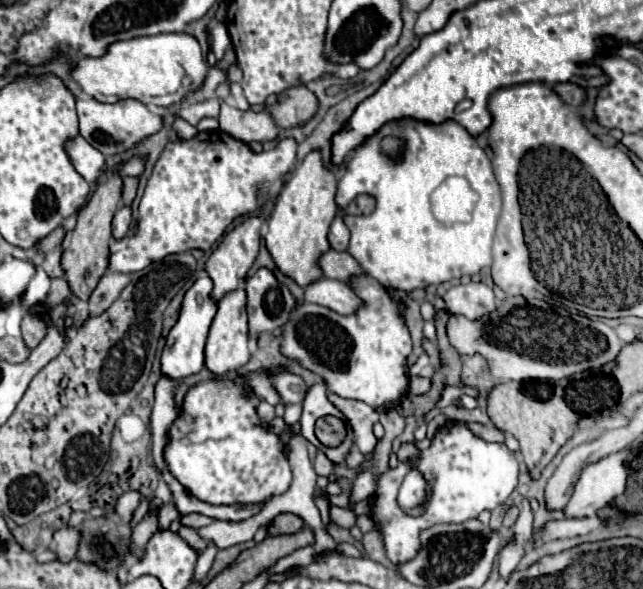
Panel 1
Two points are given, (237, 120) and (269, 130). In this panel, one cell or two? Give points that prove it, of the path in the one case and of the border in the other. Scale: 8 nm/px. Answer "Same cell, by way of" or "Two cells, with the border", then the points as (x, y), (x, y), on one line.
Same cell, by way of (252, 135)

